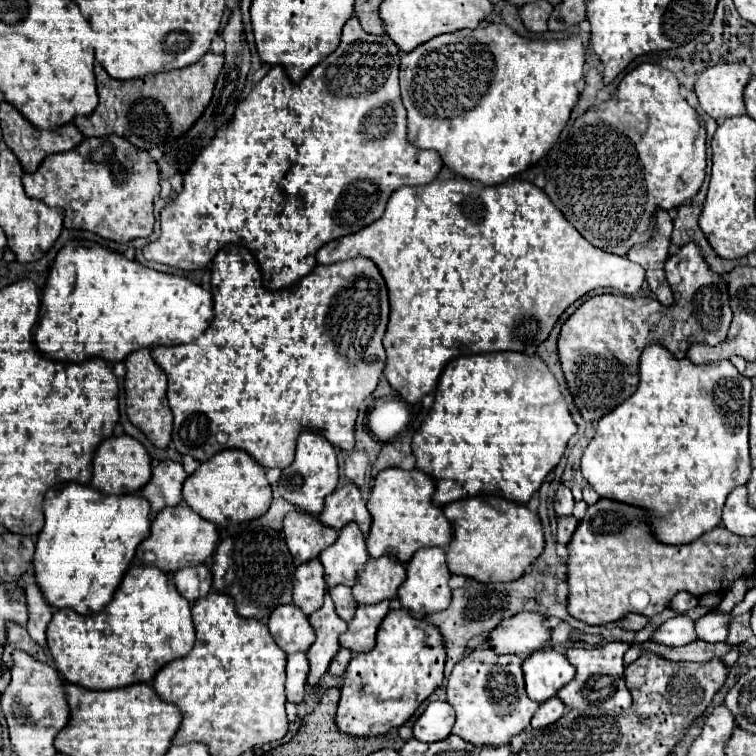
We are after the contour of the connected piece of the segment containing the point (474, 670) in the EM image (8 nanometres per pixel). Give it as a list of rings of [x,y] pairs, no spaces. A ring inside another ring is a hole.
[[[480,646],[470,652],[462,662],[458,662],[450,674],[448,702],[456,710],[456,724],[452,734],[462,740],[482,748],[482,746],[502,746],[514,734],[522,732],[530,718],[534,716],[538,702],[526,696],[522,660],[518,656],[500,656],[492,648]]]

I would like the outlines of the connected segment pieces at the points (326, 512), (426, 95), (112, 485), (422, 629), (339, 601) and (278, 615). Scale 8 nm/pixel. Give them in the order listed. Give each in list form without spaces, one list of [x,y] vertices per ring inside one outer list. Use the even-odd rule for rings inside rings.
[[[346,484],[346,486],[336,488],[326,498],[324,510],[318,516],[318,520],[324,526],[330,526],[334,530],[342,530],[348,522],[356,522],[364,536],[368,536],[370,522],[372,522],[366,502],[354,484]]]
[[[504,24],[440,34],[400,60],[402,102],[408,112],[408,142],[436,150],[446,168],[466,180],[494,186],[536,164],[558,140],[574,104],[578,82],[584,76],[584,46],[580,36],[560,42],[522,38]]]
[[[112,436],[100,444],[94,456],[94,476],[90,486],[104,494],[136,494],[150,478],[150,456],[146,448],[132,436]]]
[[[406,610],[388,612],[382,620],[378,634],[376,634],[376,646],[368,654],[356,654],[348,670],[344,674],[344,684],[340,688],[340,704],[336,712],[336,726],[342,734],[348,736],[382,736],[388,734],[394,728],[400,728],[410,720],[410,716],[418,710],[418,706],[442,684],[442,672],[444,672],[444,642],[440,644],[440,632],[436,626],[424,620],[416,620]]]
[[[334,586],[334,588],[328,588],[328,594],[332,596],[334,600],[334,606],[336,606],[336,614],[350,622],[354,618],[354,610],[356,610],[356,602],[352,598],[352,592],[348,586]]]
[[[294,604],[272,610],[268,618],[268,630],[274,642],[286,652],[306,652],[314,642],[314,630],[300,608]]]

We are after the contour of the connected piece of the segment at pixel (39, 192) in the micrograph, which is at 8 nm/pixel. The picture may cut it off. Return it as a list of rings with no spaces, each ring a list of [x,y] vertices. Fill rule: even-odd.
[[[112,134],[112,136],[102,136],[102,138],[84,138],[82,144],[70,152],[50,154],[36,172],[22,176],[22,184],[30,198],[42,200],[46,206],[52,206],[52,208],[54,206],[64,208],[66,212],[64,228],[88,230],[106,240],[126,244],[134,238],[146,238],[152,234],[152,226],[154,226],[152,200],[160,192],[158,176],[160,176],[158,164],[150,158],[148,152]]]

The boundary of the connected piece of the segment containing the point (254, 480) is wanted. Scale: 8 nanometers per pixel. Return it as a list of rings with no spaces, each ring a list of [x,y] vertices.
[[[222,450],[186,478],[184,502],[204,520],[226,526],[230,522],[246,522],[266,514],[272,502],[272,488],[266,480],[266,470],[242,450]]]

